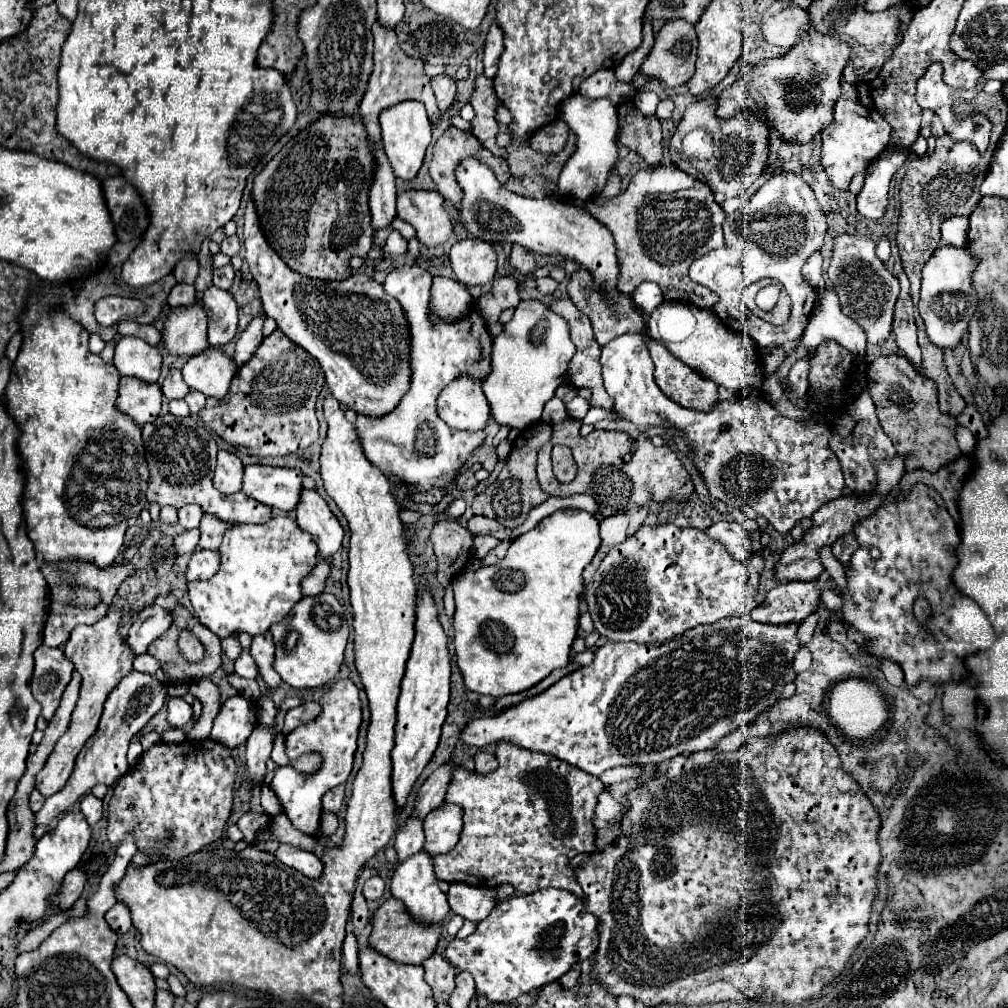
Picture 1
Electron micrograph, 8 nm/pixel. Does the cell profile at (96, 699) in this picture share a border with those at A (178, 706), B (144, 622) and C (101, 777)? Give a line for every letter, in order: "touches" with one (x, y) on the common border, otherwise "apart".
A: apart
B: touches (129, 647)
C: touches (90, 737)

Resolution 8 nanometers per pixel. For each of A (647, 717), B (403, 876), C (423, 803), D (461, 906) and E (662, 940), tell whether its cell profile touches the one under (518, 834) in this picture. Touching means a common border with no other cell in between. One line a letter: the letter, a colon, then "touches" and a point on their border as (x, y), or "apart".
A: touches (549, 755)
B: touches (434, 868)
C: touches (449, 782)
D: touches (473, 885)
E: touches (575, 872)

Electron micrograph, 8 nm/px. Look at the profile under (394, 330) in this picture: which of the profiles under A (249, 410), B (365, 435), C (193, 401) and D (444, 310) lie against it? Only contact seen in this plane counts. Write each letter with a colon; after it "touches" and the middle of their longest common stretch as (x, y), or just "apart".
A: touches (306, 350)
B: touches (408, 356)
C: apart
D: apart

